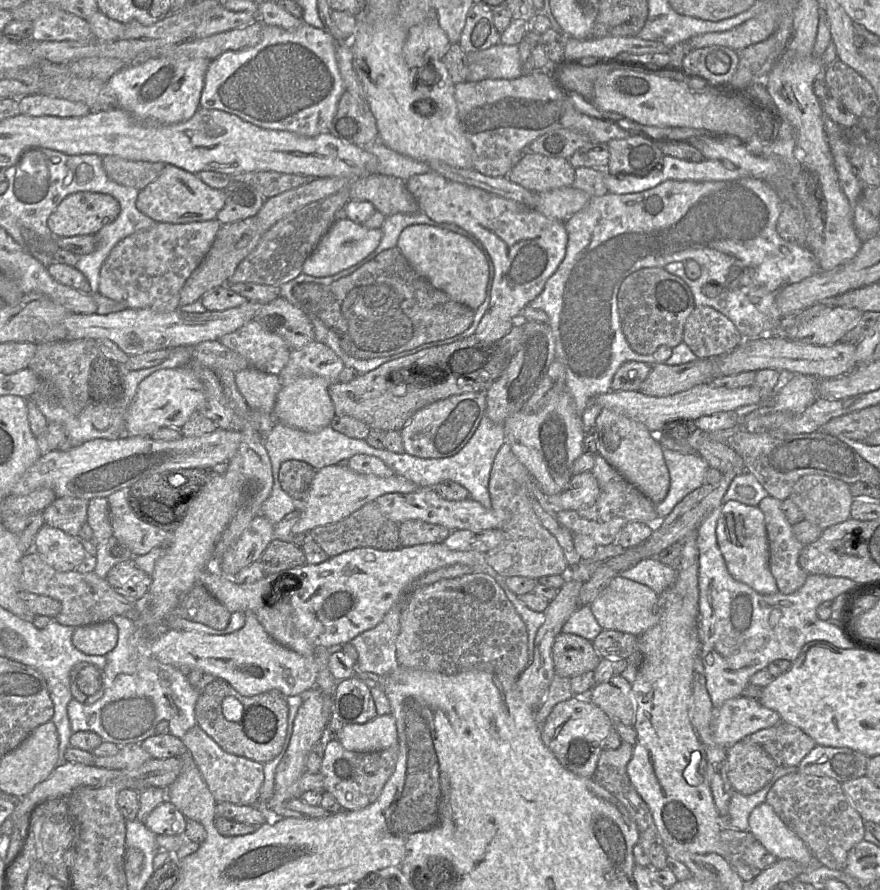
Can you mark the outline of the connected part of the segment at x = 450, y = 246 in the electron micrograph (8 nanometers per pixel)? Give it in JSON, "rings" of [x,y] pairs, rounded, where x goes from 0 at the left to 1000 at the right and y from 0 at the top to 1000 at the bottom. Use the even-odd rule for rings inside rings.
{"rings":[[[476,252],[456,261],[451,279],[477,310],[517,338],[540,349],[551,337],[556,298],[549,283],[532,267],[506,256]]]}

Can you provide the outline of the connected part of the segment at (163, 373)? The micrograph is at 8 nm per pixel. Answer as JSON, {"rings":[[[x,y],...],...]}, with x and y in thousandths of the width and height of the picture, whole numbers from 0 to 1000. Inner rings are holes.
{"rings":[[[216,410],[177,417],[160,428],[144,460],[143,490],[170,490],[184,480],[205,482],[218,466],[225,464],[233,449],[231,430]]]}

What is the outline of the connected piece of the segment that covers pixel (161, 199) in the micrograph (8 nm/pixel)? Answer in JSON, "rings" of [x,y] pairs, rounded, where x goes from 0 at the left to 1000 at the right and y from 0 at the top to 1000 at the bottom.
{"rings":[[[189,185],[185,193],[159,215],[155,233],[176,249],[213,252],[245,246],[256,228],[257,217],[253,212],[240,211],[223,196]]]}

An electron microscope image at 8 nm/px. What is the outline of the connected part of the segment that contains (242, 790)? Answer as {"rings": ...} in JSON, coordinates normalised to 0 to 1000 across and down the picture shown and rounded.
{"rings":[[[224,813],[211,822],[207,833],[217,846],[247,902],[261,901],[270,904],[290,904],[300,879],[299,857],[256,845]]]}

